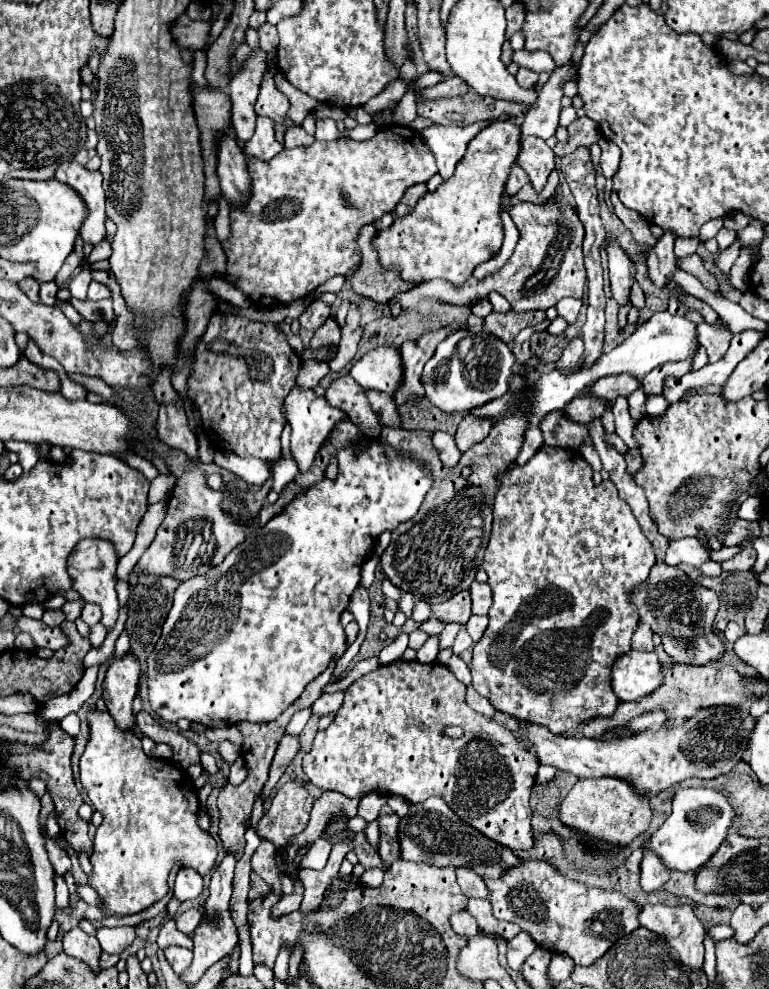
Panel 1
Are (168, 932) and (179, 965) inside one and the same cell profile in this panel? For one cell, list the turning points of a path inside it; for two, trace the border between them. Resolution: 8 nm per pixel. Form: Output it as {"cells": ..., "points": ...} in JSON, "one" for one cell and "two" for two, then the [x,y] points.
{"cells":"two","points":[[163,951],[166,948],[168,948],[168,946],[181,946],[181,948],[188,948],[193,952]]}

